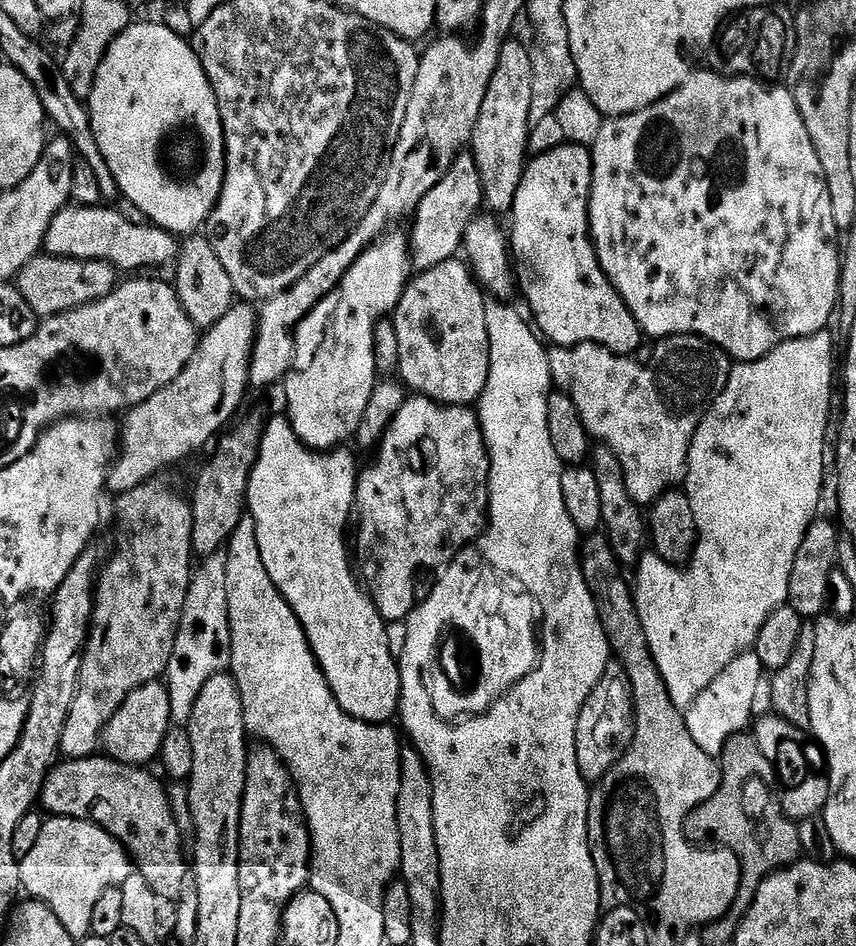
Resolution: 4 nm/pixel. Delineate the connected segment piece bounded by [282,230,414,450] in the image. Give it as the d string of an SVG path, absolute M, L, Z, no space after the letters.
M400 230L389 231L364 251L354 266L346 270L339 286L326 299L318 302L312 313L296 327L296 357L292 360L291 372L282 381L282 389L284 400L288 403L286 415L294 434L298 434L298 438L310 449L336 450L347 445L344 443L355 437L362 414L366 414L366 402L370 402L370 394L378 383L374 366L376 321L395 313L414 272L409 237L396 231Z

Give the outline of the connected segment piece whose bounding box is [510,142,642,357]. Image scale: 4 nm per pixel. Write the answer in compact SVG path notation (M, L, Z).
M565 142L527 161L510 213L510 251L518 292L521 297L524 295L532 311L531 319L545 341L553 340L551 343L561 348L572 348L576 344L598 344L618 356L631 357L640 348L642 333L634 314L630 314L626 302L622 302L618 290L614 290L596 257L592 233L588 230L588 199L591 193L592 154L585 145Z

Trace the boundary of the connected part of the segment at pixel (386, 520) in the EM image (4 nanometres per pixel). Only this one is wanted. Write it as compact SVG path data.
M412 394L405 399L402 410L394 418L386 430L383 440L380 442L376 461L368 469L359 473L356 481L356 507L354 509L355 519L360 519L360 529L356 532L356 548L354 544L354 564L358 569L359 579L363 587L371 596L378 614L386 622L392 620L407 621L408 615L418 603L416 596L416 575L423 568L437 568L443 570L457 559L456 556L467 544L475 545L480 537L484 535L485 528L488 527L488 475L490 474L490 458L488 457L488 447L484 441L484 435L480 429L480 417L471 407L468 406L441 406L435 404L433 400L428 400L425 396Z

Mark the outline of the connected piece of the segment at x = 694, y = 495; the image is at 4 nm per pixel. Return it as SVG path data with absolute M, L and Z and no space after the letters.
M825 330L807 336L801 340L788 340L785 344L778 345L770 354L766 354L760 360L751 362L740 362L733 367L731 374L728 376L726 386L720 391L720 395L708 405L708 410L705 412L702 422L698 426L698 430L692 439L690 446L690 454L688 455L688 474L686 477L686 495L690 506L694 510L694 522L696 523L696 547L692 549L692 555L686 566L676 566L671 570L669 565L661 562L659 559L645 559L643 562L635 565L636 580L634 579L634 595L636 597L636 609L638 610L638 618L642 622L642 630L646 634L646 642L650 646L650 654L654 658L654 662L658 666L658 670L662 674L662 682L666 682L666 690L670 694L670 702L674 702L674 706L681 710L686 710L693 702L705 692L711 684L718 678L726 666L730 666L730 662L734 662L736 658L743 655L744 652L751 652L756 647L756 639L762 630L762 626L766 626L766 620L779 608L785 607L788 603L788 591L790 590L790 570L794 570L794 558L798 558L798 546L802 546L802 538L806 538L806 530L812 525L812 521L817 519L820 508L820 495L824 492L824 439L828 436L828 414L832 410L832 375L837 375L838 364L832 361L832 336L831 331Z

